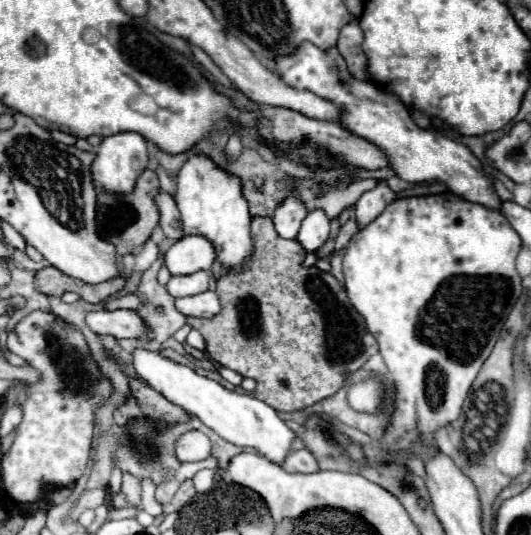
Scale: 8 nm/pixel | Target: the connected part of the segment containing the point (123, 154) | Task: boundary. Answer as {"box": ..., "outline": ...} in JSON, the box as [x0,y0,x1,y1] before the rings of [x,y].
{"box":[91,133,147,195],"outline":[[[117,133],[105,137],[97,147],[97,157],[91,165],[93,183],[101,187],[101,191],[111,191],[111,195],[127,195],[127,191],[135,189],[135,179],[147,167],[147,141],[139,133]]]}

